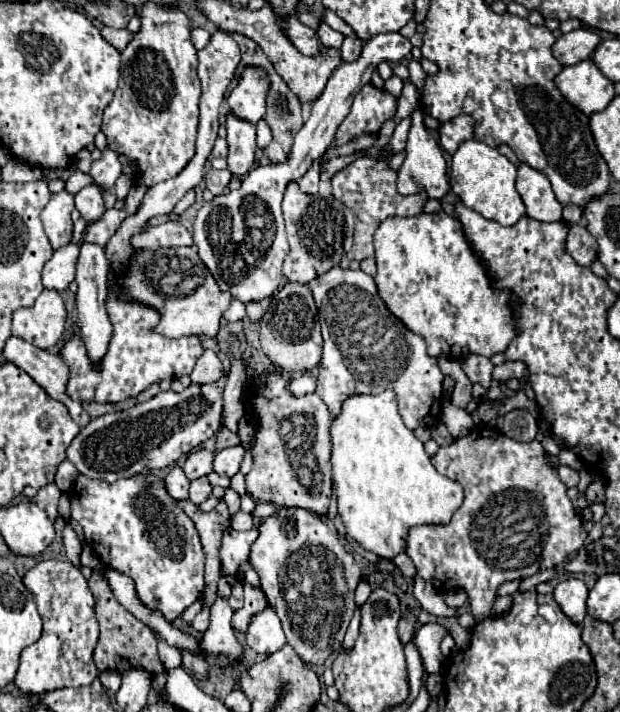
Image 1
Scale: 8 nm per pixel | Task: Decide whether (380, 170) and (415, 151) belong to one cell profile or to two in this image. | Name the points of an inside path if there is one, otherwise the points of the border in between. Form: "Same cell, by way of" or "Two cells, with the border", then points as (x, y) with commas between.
Two cells, with the border (397, 171), (397, 188), (402, 195), (416, 194), (424, 190), (427, 193), (428, 199)

